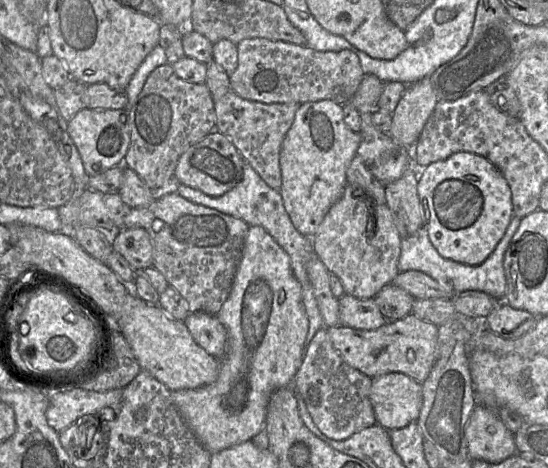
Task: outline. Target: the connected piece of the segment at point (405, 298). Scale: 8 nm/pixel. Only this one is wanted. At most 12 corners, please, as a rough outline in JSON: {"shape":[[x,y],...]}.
{"shape":[[389,284],[374,300],[388,323],[409,315],[415,298]]}

